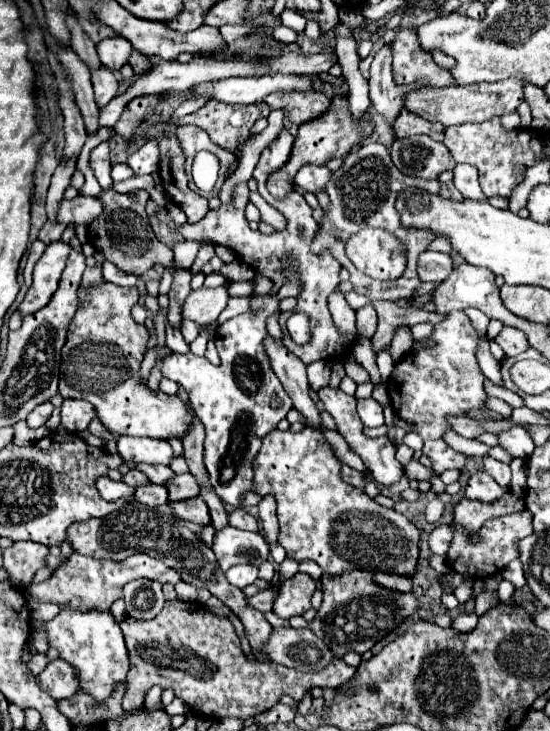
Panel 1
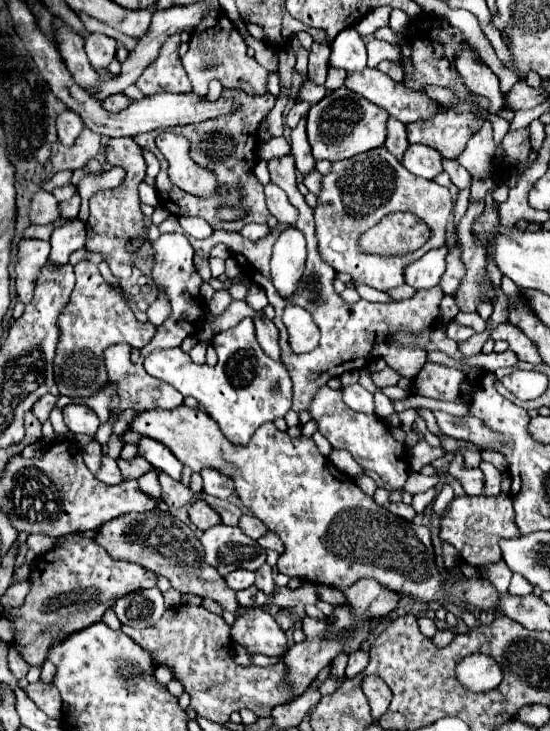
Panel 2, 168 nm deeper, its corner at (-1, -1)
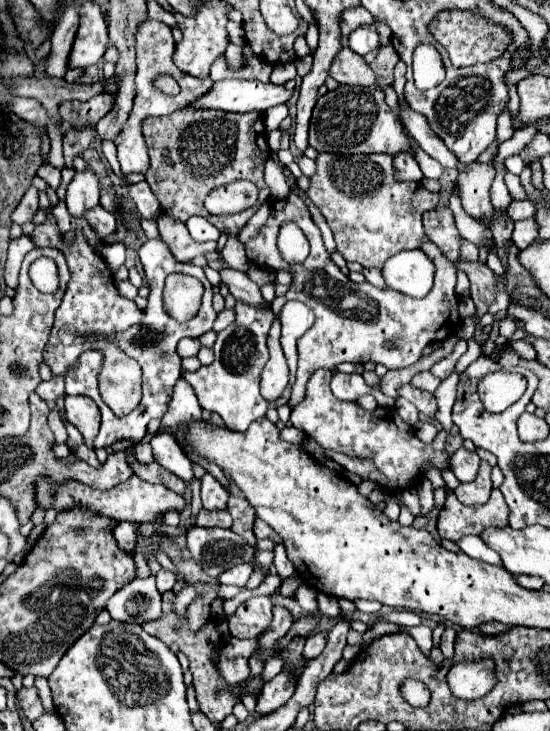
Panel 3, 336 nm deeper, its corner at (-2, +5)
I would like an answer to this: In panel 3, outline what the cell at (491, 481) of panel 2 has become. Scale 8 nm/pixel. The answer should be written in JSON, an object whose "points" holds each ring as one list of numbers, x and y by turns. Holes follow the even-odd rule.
{"points":[[483,460,481,468,477,472,477,478,473,482,467,484,459,484,455,490,455,496,463,502,463,504,485,504,489,500,491,494,491,466]]}

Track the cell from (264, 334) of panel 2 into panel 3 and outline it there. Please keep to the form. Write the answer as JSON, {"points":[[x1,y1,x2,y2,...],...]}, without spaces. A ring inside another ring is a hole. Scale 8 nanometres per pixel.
{"points":[[227,266,227,268,219,270,219,276,221,276,221,282,229,288,229,292,237,300,245,300,245,302,255,304,255,306,259,306,263,302,259,286,245,272,239,272,239,270,233,270]]}

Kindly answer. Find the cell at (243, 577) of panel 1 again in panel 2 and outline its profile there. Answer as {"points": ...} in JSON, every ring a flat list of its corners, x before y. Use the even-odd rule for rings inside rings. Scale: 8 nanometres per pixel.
{"points":[[234,570,232,574,226,576,226,584,236,592,244,590,244,588,254,584,254,572,250,572,250,570]]}

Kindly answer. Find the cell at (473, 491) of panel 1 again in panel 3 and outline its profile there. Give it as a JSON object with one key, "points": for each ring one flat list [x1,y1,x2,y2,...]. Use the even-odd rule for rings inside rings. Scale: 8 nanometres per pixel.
{"points":[[461,446,451,456,451,470,459,482,471,482,479,470,479,456]]}

